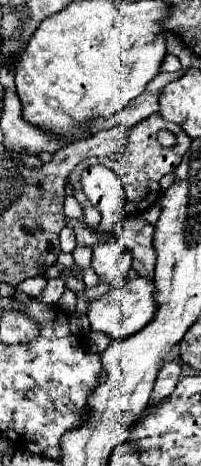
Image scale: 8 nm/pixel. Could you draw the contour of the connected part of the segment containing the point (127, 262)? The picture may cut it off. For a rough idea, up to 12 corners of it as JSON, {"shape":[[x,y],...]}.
{"shape":[[115,237],[93,245],[91,269],[121,287],[133,263]]}

